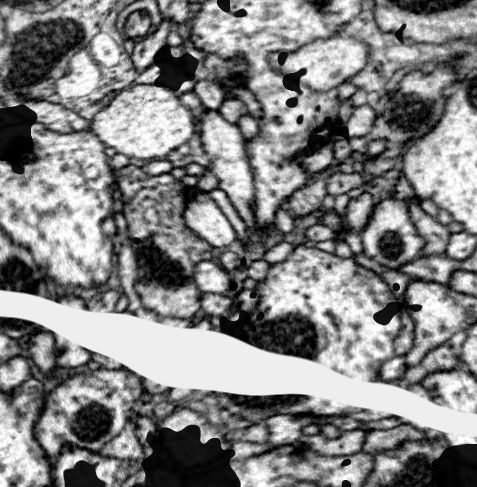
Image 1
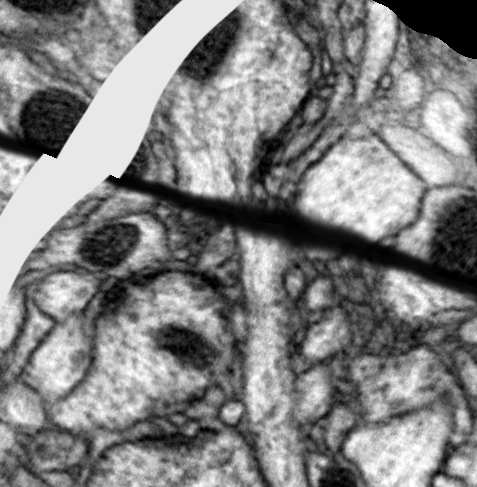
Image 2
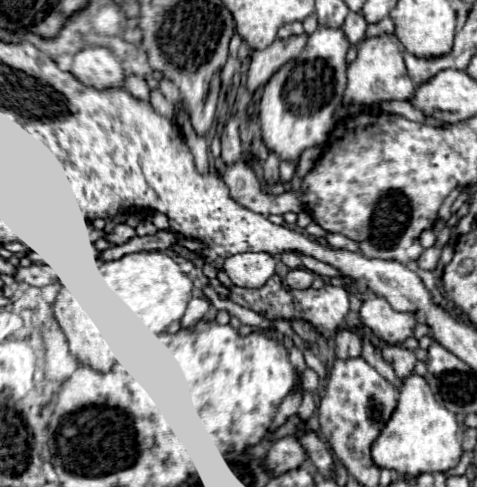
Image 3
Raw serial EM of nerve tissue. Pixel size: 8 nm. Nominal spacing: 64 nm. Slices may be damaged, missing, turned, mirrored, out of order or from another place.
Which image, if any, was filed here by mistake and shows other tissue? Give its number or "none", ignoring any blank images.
none

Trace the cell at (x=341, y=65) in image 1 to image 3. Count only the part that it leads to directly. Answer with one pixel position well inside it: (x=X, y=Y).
(x=98, y=69)

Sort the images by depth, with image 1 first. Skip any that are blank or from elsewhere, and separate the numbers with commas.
1, 3, 2

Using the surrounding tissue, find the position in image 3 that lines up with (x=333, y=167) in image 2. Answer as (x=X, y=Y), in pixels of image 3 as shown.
(x=120, y=271)

